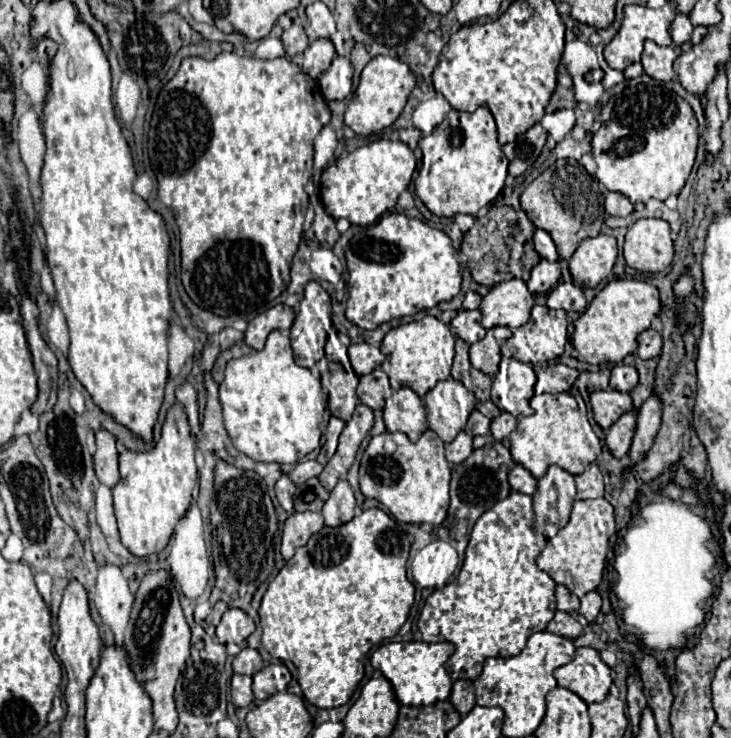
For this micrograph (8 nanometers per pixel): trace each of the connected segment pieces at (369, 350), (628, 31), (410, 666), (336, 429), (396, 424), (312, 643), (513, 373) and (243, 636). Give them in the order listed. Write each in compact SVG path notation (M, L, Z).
M361 342L361 344L351 344L349 346L349 360L351 360L353 370L359 376L363 376L363 374L369 374L375 368L379 368L383 364L385 356L381 354L381 350L377 346Z
M673 2L665 4L659 10L651 10L647 6L625 6L621 28L615 34L615 38L605 46L605 60L607 60L607 64L611 68L615 68L615 70L625 70L633 62L639 62L645 40L653 40L659 46L675 46L673 40L671 40L671 34L669 34L673 18L675 18L675 4Z
M391 642L379 646L371 654L371 664L375 670L381 670L383 676L393 684L397 700L405 706L425 706L439 700L445 700L451 692L453 680L445 670L445 662L453 654L453 644L449 642Z
M331 416L331 420L329 420L329 426L327 426L327 432L324 433L325 436L325 444L321 448L323 452L325 452L325 456L327 456L327 460L335 454L335 448L337 448L337 440L339 440L339 434L341 434L341 430L343 430L343 420L339 420L339 418L335 418L335 416Z
M407 386L397 390L387 400L383 408L383 420L389 432L403 432L411 442L417 442L427 430L425 406L421 398Z
M369 508L339 528L325 526L313 534L269 584L259 608L263 628L261 642L271 656L295 664L303 696L313 706L337 708L347 704L364 677L364 660L369 650L393 638L405 624L415 598L415 586L405 576L409 546L407 534L389 514L381 508Z
M503 360L499 364L497 376L493 378L491 400L499 410L509 412L515 418L529 416L533 412L529 406L533 386L535 386L535 372L529 364L517 360Z
M229 608L219 626L217 626L217 640L219 644L229 644L229 642L243 642L247 640L247 636L255 630L253 620L247 616L247 612L239 610L239 608Z

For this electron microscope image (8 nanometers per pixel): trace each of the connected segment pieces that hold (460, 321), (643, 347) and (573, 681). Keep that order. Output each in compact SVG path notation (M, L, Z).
M459 310L459 314L451 320L449 326L451 326L451 332L461 340L465 340L467 344L475 344L485 336L479 310Z
M653 328L641 332L637 336L637 356L641 360L649 360L649 358L657 358L661 354L661 334Z
M577 648L575 658L555 670L557 684L581 696L587 704L603 702L613 682L611 670L593 648Z

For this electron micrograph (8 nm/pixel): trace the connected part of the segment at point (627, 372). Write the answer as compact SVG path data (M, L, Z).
M617 364L611 370L611 384L609 386L613 390L619 390L619 392L631 392L637 386L637 380L639 380L639 374L633 366Z

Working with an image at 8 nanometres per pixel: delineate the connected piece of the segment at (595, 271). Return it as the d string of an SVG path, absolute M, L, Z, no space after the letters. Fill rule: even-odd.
M599 234L597 238L587 238L579 244L569 260L569 270L577 286L595 288L611 276L613 264L617 260L617 242L609 234Z

